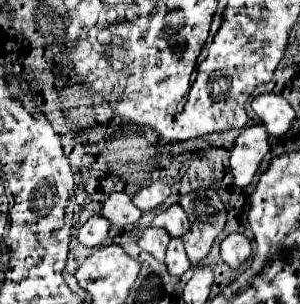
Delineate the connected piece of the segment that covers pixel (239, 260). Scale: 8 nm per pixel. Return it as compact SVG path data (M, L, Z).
M229 234L221 242L221 258L231 270L237 270L251 256L251 244L243 234Z

